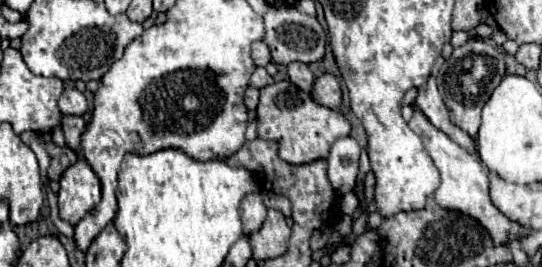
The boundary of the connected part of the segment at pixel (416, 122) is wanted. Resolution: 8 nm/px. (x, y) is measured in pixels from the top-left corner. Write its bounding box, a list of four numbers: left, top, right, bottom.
[408,110,526,244]

